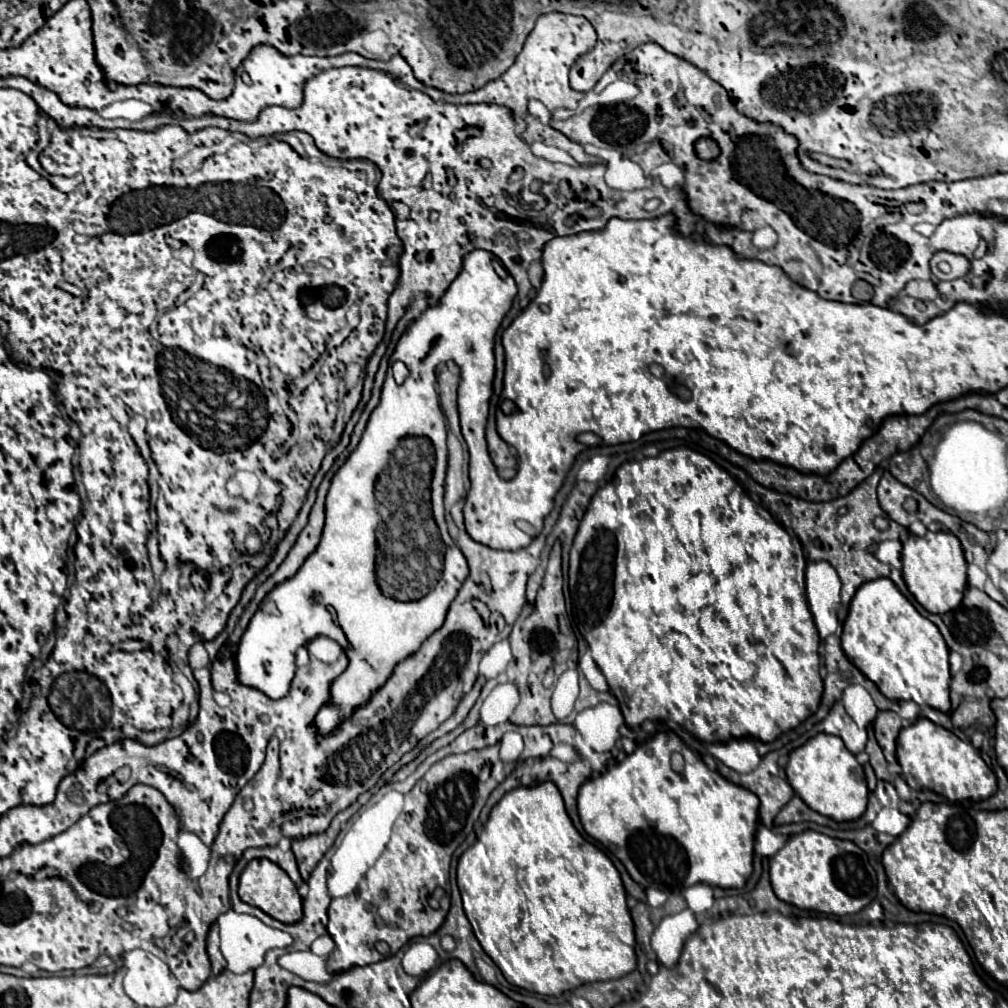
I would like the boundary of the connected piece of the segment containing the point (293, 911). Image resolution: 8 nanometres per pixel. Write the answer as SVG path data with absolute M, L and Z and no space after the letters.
M252 860L246 870L240 876L240 888L238 894L242 902L260 908L268 916L284 922L284 924L294 924L302 918L302 898L298 894L296 884L278 868L278 864L270 864L270 860Z

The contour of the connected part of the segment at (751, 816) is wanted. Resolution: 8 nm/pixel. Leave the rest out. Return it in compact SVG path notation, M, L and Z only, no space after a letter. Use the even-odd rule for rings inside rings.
M674 732L654 736L648 744L640 746L606 774L582 784L582 792L578 794L578 812L584 830L608 848L642 888L666 888L670 892L684 890L700 882L720 888L744 888L752 874L758 808L758 796L746 788L738 788L718 772L708 770L708 766L688 750ZM672 752L682 752L686 760L682 774L676 774L670 768Z

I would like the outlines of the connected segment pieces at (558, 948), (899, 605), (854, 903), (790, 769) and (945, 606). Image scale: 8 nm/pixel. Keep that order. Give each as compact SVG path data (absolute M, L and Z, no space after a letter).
M540 782L532 788L514 788L510 790L490 812L490 818L484 826L484 832L478 836L476 844L470 846L458 862L458 888L462 894L462 902L464 902L464 912L468 922L474 928L474 934L480 942L480 946L484 948L484 952L498 964L500 972L504 974L504 978L518 986L524 988L528 992L536 992L542 996L560 996L562 992L570 990L570 988L578 988L582 984L588 982L598 982L598 980L612 980L612 978L622 978L626 974L630 974L632 970L636 970L636 952L634 952L634 922L630 916L630 910L626 906L626 890L620 878L620 872L616 870L616 866L612 864L612 860L594 844L590 844L584 836L580 836L580 832L574 828L570 816L564 810L564 800L560 790L556 788L554 782Z
M872 580L858 588L858 596L850 602L844 622L842 648L850 662L868 676L886 698L894 702L912 700L920 707L950 712L948 686L952 676L948 646L940 630L924 618L890 580Z
M814 830L786 840L782 850L770 860L770 882L782 902L818 914L856 914L876 898L876 872L866 852L848 840L836 840Z
M818 734L810 738L804 746L790 754L786 766L786 778L796 794L818 814L828 816L836 822L856 820L866 812L868 806L868 784L862 766L856 756L846 750L838 736Z
M926 532L924 538L910 536L902 550L902 578L928 612L946 614L954 610L966 590L966 560L960 540L950 532Z

